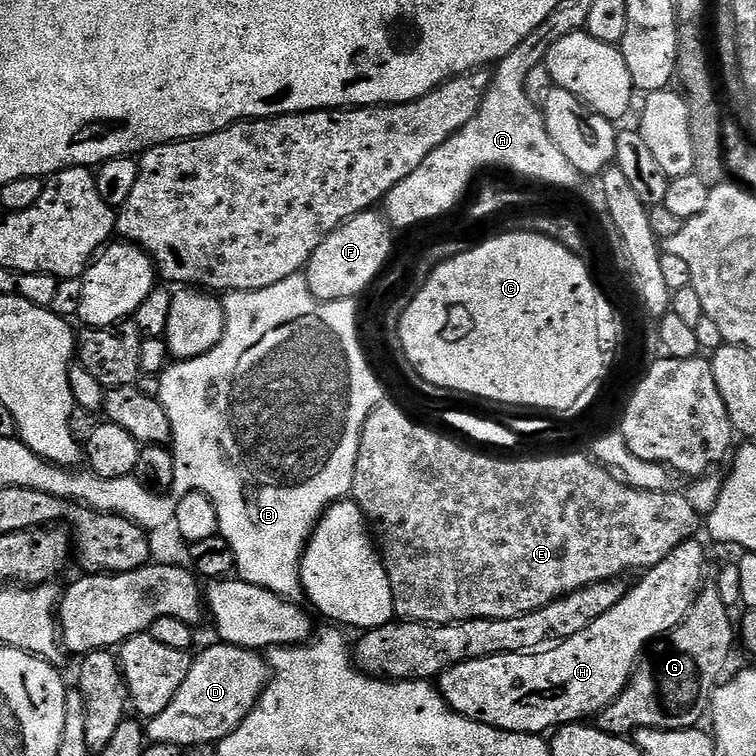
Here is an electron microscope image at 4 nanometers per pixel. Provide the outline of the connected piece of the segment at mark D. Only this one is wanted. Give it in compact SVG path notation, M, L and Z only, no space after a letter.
M223 642L215 643L209 648L202 649L200 653L195 653L190 674L186 674L182 686L178 686L178 694L170 698L170 706L166 706L162 714L153 716L147 721L146 736L151 743L170 742L177 744L182 750L198 747L200 744L215 745L225 740L255 710L258 698L270 679L267 659L259 651L250 648L239 648Z

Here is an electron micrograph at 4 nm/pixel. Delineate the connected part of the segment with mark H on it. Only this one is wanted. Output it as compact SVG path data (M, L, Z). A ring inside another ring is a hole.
M693 538L679 544L666 559L639 577L640 584L633 583L629 587L626 598L622 598L618 606L613 606L610 614L602 614L598 622L590 622L586 630L578 630L578 634L569 640L559 641L534 652L498 654L450 666L438 677L438 687L445 702L458 714L474 722L507 732L544 734L547 728L559 730L566 724L584 722L599 716L600 711L610 706L610 702L614 702L618 694L622 694L622 690L628 687L628 679L636 671L649 645L683 622L697 594L704 587L704 548L698 541Z

